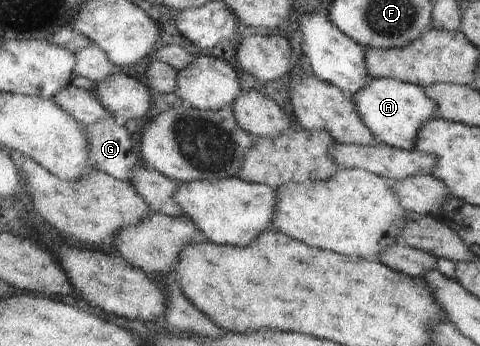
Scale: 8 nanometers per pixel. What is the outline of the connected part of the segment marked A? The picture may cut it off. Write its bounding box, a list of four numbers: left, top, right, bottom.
[352,77,437,150]

